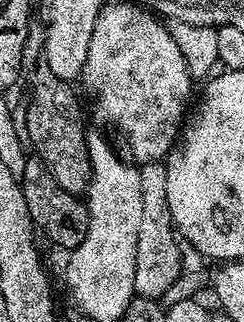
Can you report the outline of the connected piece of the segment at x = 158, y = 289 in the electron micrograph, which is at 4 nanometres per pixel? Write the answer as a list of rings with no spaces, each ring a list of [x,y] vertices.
[[[165,162],[144,163],[138,167],[140,173],[140,233],[136,237],[136,281],[134,282],[135,296],[143,299],[161,300],[168,293],[170,286],[183,274],[182,251],[178,248],[179,236],[170,210],[168,209],[168,177],[166,176]]]

